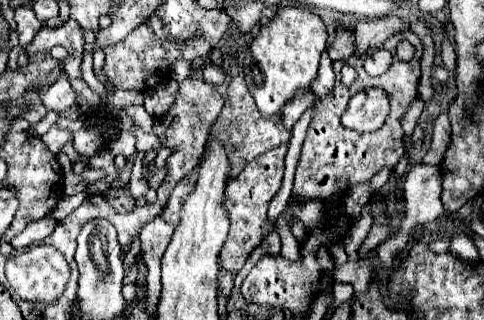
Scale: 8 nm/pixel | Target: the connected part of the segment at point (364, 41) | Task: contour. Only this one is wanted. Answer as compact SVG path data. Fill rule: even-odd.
M382 17L382 19L364 19L358 21L354 27L356 33L356 43L358 43L358 51L354 51L354 55L366 53L370 47L380 47L388 37L396 35L396 33L406 33L410 27L406 21L402 21L400 17Z

